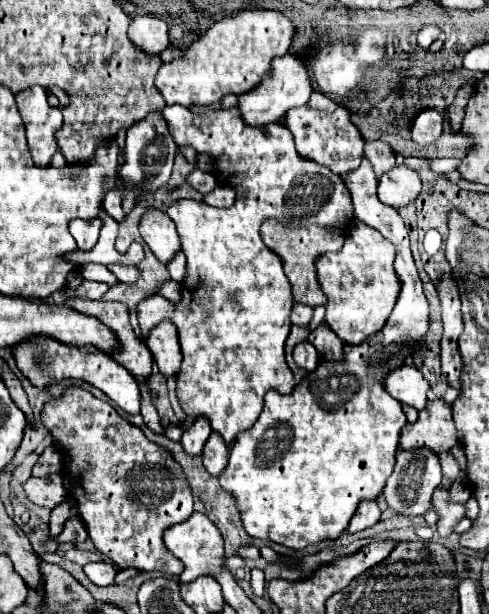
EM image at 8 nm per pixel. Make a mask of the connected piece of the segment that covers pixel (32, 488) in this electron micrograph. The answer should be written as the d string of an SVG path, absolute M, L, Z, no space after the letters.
M57 473L47 475L47 477L29 477L23 483L23 489L27 493L27 499L41 505L41 507L53 509L55 505L65 501L65 497L63 497L63 481L59 481Z

